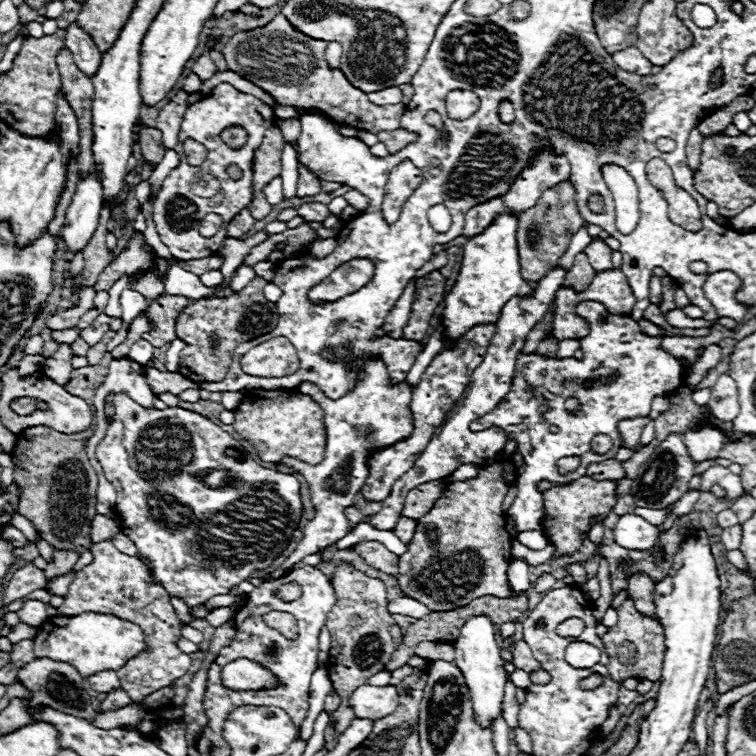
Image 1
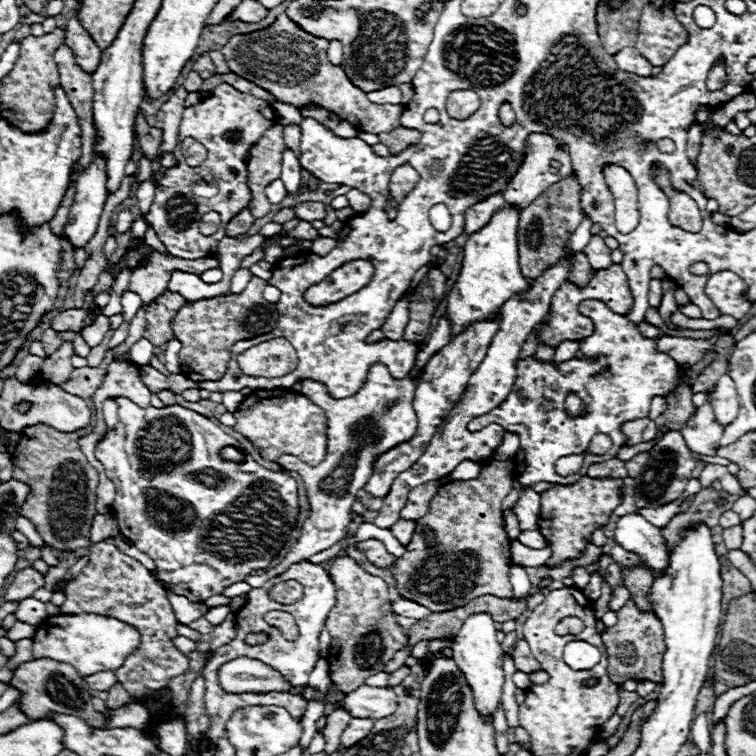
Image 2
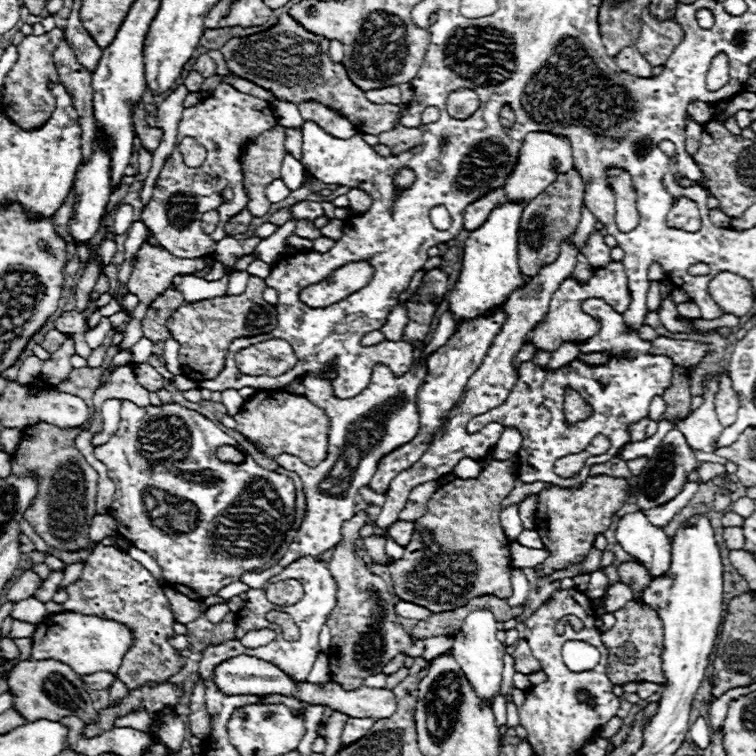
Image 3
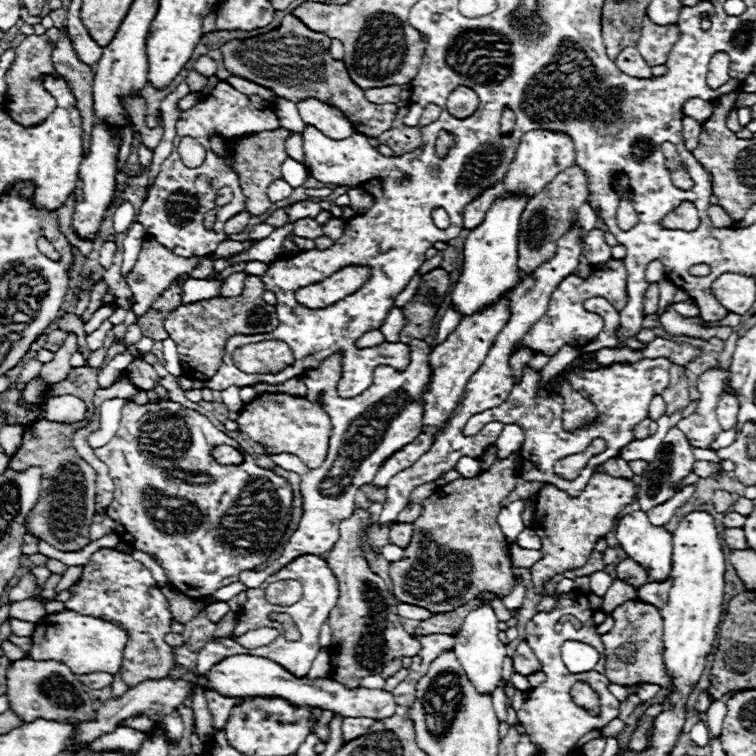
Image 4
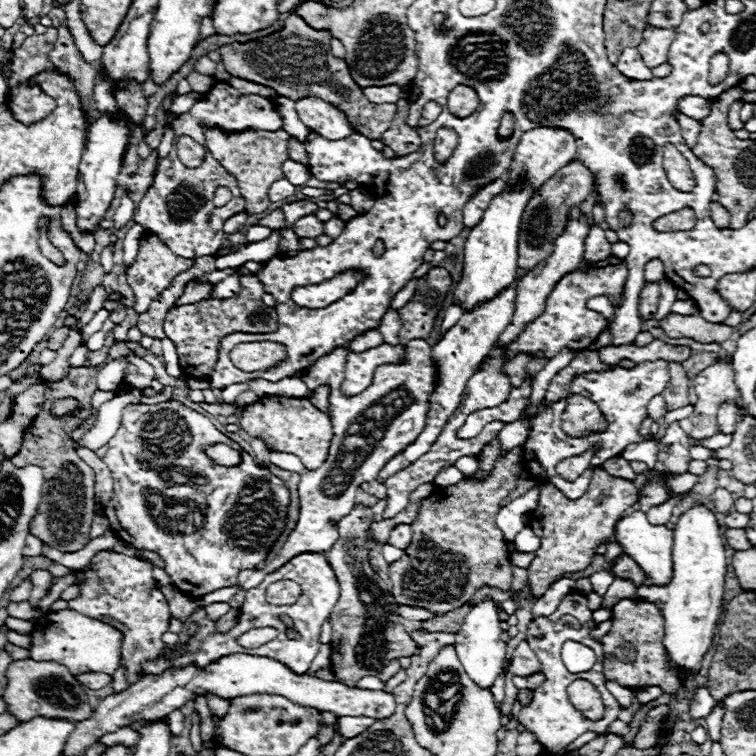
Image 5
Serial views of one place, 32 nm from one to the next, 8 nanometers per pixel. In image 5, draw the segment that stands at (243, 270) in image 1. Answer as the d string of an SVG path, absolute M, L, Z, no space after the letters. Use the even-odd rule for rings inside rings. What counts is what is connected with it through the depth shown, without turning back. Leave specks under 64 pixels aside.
M232 274L228 278L224 278L222 282L218 282L214 286L214 294L212 298L232 298L240 292L240 276L242 274Z

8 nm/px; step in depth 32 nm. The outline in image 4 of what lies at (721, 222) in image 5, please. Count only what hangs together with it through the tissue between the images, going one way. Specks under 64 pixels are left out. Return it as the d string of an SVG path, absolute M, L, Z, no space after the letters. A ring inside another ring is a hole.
M710 206L710 208L708 208L708 216L710 216L710 220L712 220L718 228L730 228L730 226L732 226L730 216L728 216L720 206Z

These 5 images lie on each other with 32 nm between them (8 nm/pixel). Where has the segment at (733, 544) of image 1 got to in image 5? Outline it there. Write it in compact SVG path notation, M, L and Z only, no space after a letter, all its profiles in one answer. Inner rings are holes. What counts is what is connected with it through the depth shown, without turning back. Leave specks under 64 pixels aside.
M728 528L724 532L724 538L732 550L748 550L750 548L750 542L748 542L746 532L742 528Z

